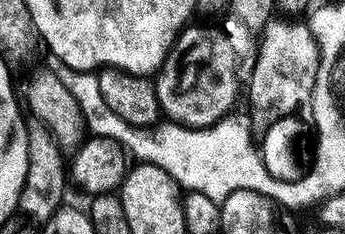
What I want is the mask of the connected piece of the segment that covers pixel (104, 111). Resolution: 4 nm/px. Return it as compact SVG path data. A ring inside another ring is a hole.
M52 55L48 57L47 66L53 71L55 78L59 78L59 82L63 82L67 90L71 90L75 102L79 102L85 127L94 137L114 140L121 144L134 161L154 164L167 170L167 174L171 174L171 178L175 178L175 182L180 184L185 192L207 194L207 198L220 202L235 194L237 190L249 190L269 197L272 192L281 192L281 188L285 188L285 181L273 177L267 170L258 145L256 141L253 142L250 121L247 116L245 121L240 110L224 116L219 122L206 128L190 128L172 122L163 122L154 128L137 128L131 122L119 118L119 114L115 114L115 110L107 106L99 90L97 76L93 72L75 70L67 66L67 62Z

